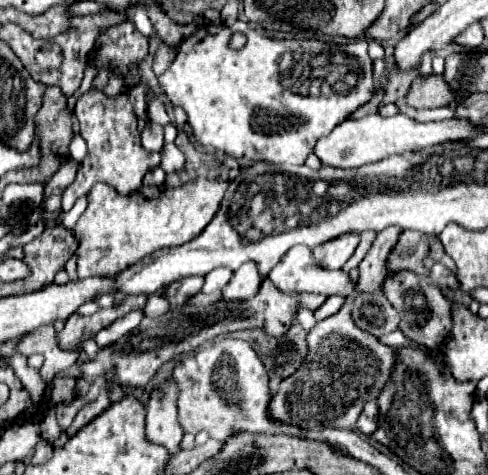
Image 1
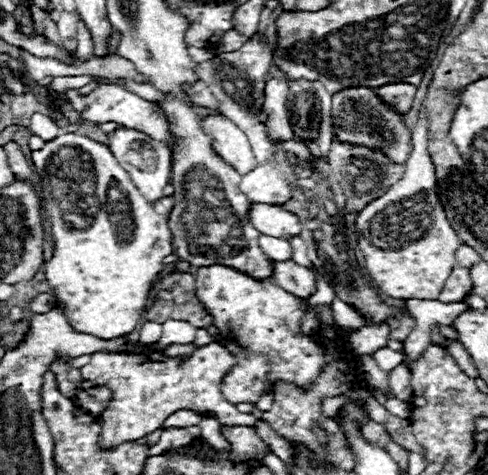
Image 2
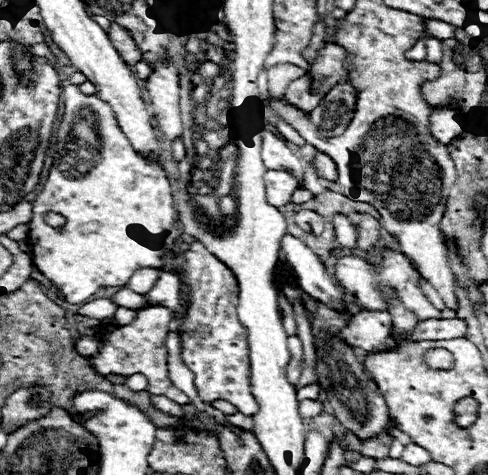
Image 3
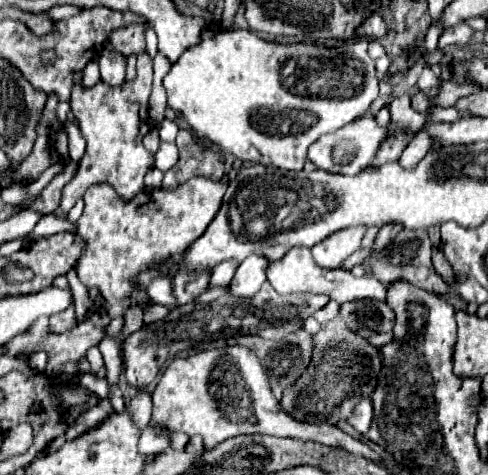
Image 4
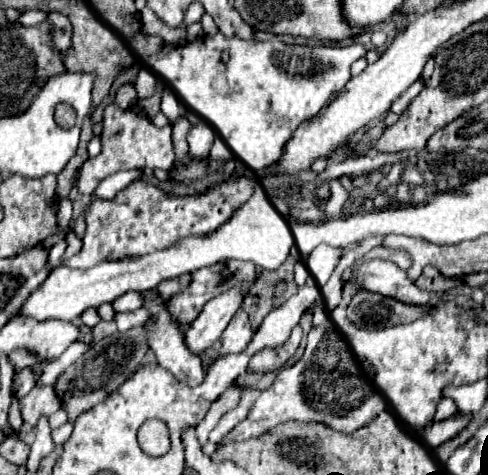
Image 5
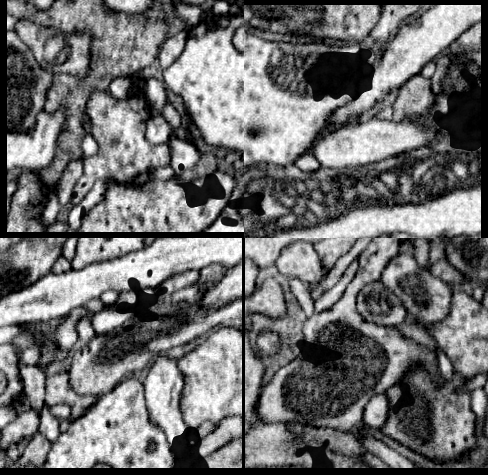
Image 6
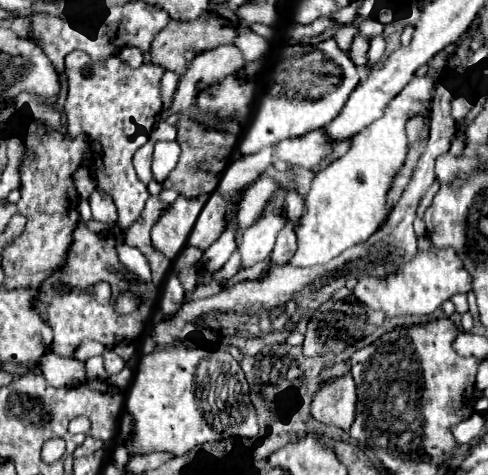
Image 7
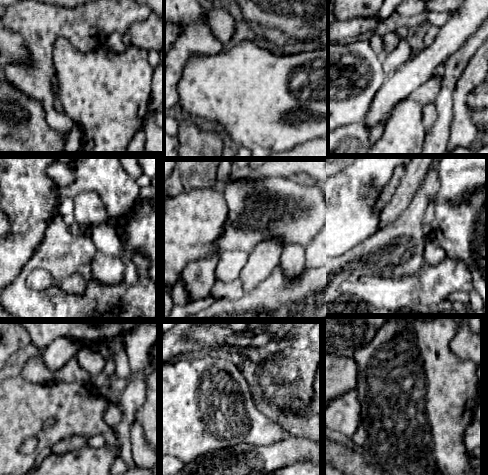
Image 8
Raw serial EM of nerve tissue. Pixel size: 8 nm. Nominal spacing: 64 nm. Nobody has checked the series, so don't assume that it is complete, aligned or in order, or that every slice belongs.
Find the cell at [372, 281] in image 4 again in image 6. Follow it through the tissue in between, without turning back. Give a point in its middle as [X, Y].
[301, 260]

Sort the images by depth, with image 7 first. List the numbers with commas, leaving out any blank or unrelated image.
7, 8, 2, 4, 1, 6, 3, 5

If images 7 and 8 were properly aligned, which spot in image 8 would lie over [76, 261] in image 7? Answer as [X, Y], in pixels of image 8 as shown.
[56, 256]

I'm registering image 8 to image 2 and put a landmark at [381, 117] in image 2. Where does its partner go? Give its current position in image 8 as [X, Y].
[330, 396]

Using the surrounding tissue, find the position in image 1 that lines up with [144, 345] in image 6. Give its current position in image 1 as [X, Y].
[146, 352]

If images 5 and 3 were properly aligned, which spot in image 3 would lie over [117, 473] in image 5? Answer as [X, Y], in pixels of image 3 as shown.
[461, 402]

